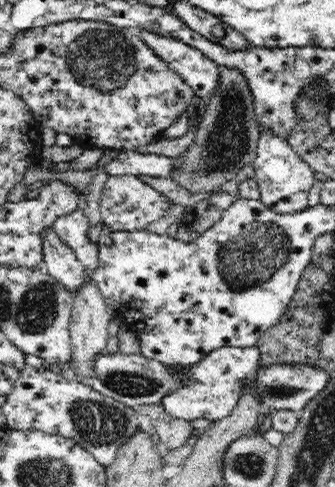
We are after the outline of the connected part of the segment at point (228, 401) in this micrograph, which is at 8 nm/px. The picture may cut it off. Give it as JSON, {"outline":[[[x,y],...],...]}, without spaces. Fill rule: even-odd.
{"outline":[[[255,345],[252,348],[224,347],[207,354],[200,362],[189,367],[193,383],[181,388],[165,399],[161,404],[166,412],[176,418],[189,421],[196,418],[204,418],[211,422],[228,416],[237,405],[242,394],[240,378],[244,378],[248,372],[252,372],[261,364],[261,352]]]}

